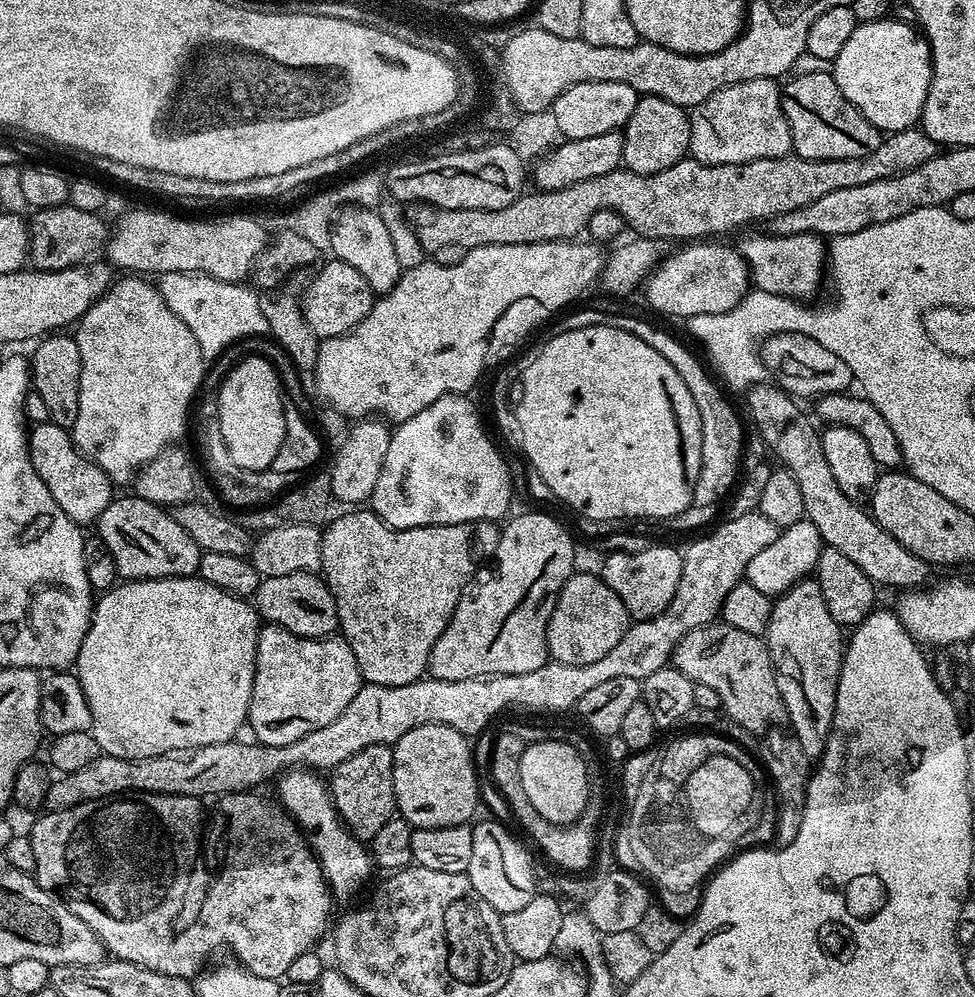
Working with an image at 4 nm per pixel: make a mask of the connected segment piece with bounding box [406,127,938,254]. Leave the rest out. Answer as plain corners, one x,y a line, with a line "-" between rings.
914,127
885,135
881,139
878,150
862,158
804,160
801,156
789,154
778,158
751,160
745,164
701,164
695,158
685,158
674,166
649,176
630,172
621,166
610,174
602,174
602,178
583,180
562,190
554,192
532,190
532,193
529,191
527,194
521,194
514,202
510,202
510,206
502,206
502,210
436,208
433,204
412,202
407,205
406,219
408,225
414,230
418,242
428,254
440,252
443,248
467,250
478,246
518,246
530,242
570,240
579,237
587,229
590,218
594,218
598,210
607,208
617,212
624,219
625,225
636,231
633,233
637,237
657,242
665,242
664,240
696,242
701,238
720,238
723,237
720,236
723,232
732,232
743,224
752,224
755,220
767,222
780,214
798,210
802,206
810,206
810,202
831,194
833,190
862,186
869,182
878,182
882,178
909,172
922,166
922,162
930,162
930,158
934,158
937,154
936,143
919,127

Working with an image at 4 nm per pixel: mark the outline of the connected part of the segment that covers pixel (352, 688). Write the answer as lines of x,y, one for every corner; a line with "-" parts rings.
265,623
258,634
254,690
247,722
254,726
259,743
286,746
306,738
313,730
330,726
350,698
358,694
362,677
358,658
343,638
306,638
277,624

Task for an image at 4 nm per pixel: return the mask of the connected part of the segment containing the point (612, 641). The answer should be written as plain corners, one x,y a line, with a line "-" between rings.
573,571
562,586
546,630
548,654
557,664
586,666
590,662
598,662
598,658
610,654
610,650
622,642
622,634
626,634
630,623
622,598
618,598
618,594
614,594
614,590
610,590
595,571
580,571

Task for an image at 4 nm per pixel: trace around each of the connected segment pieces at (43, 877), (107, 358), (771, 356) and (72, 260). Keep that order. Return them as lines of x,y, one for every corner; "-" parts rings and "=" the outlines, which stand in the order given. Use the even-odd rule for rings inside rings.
255,791
226,792
211,801
207,808
205,801
199,796
167,796
166,794
150,794
149,792
134,792
123,796
109,796
107,800
91,800
78,806
70,806
66,810
45,811
45,816
36,820
36,825
30,829
32,845
34,846
34,862
36,870
34,878
42,890
53,893
67,904
68,909
104,943
105,953
115,959
134,962
138,966
146,966
146,970
154,970
158,974
170,974
192,978
209,963
212,952
219,948
229,948
237,956
239,967
245,968
250,974
258,974
258,978
270,978
279,981
286,974
290,962
298,958
298,954
306,954
317,947
320,935
330,928
328,915
332,912
334,897
324,879
324,871
316,860
316,853
308,842
307,836
300,831
295,820
284,811
279,803
271,804
=
128,274
123,278
125,280
117,279
105,292
102,299
94,302
94,306
90,306
90,310
86,310
84,317
75,325
74,339
78,346
78,354
82,354
82,370
78,390
78,419
75,420
74,426
70,430
72,441
75,442
78,451
93,460
116,486
131,485
140,469
147,466
163,448
171,448
179,441
176,439
183,434
184,427
187,424
189,427
190,413
193,411
194,401
197,399
196,391
199,390
200,383
204,380
204,364
206,364
206,357
198,346
198,338
194,338
194,334
190,334
190,326
186,326
186,322
182,322
182,318
178,318
178,314
174,314
174,310
170,310
170,306
166,306
159,287
153,281
152,284
148,281
151,279
141,278
136,274
=
783,332
772,336
769,340
763,341
760,359
764,362
767,375
793,398
819,398
826,394
847,392
854,384
850,366
846,366
846,362
842,362
842,358
834,354
834,350
826,350
822,342
806,338
806,334
=
67,203
53,208
33,211
28,224
28,260
41,272
66,270
76,264
85,263
96,251
106,244
106,233
110,224
103,220
100,212
78,210
-
105,231
105,232
104,232

